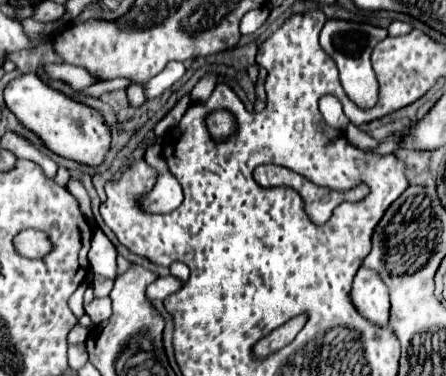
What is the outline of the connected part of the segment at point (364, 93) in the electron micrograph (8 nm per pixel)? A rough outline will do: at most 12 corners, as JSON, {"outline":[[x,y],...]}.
{"outline":[[328,20],[320,46],[336,62],[344,92],[374,106],[370,52],[388,32]]}

